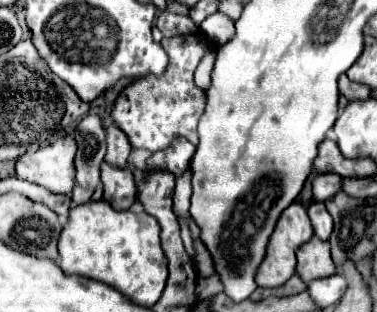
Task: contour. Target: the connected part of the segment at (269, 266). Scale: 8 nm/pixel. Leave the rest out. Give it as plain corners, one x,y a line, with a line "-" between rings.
298,202
290,204
282,216
278,218
278,224
276,224
276,230
272,232
270,236
270,242
268,242
268,250
266,250
266,258
262,260
260,268
258,268
258,274
256,274
256,282
258,286
262,288
278,288
282,284
288,282
288,278
296,272
296,250
308,242
312,238
314,230
312,230
312,224
310,224
310,218
306,214
306,208

